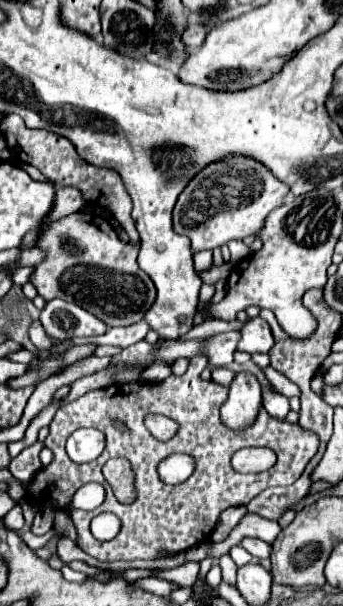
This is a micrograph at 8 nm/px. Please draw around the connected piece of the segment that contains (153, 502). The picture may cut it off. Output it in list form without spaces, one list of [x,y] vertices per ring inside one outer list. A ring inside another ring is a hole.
[[[202,355],[194,357],[194,361],[190,361],[188,365],[188,371],[180,377],[168,377],[164,379],[158,387],[156,385],[148,385],[148,383],[140,383],[140,381],[134,381],[134,383],[118,383],[118,385],[110,385],[110,389],[100,389],[100,391],[94,391],[94,393],[86,393],[86,397],[62,407],[56,411],[52,423],[48,425],[50,433],[44,441],[44,445],[54,453],[54,459],[52,463],[48,463],[44,469],[40,469],[34,479],[28,483],[26,487],[26,497],[38,507],[64,507],[64,511],[70,513],[74,525],[76,525],[76,531],[78,531],[78,545],[82,551],[86,551],[88,555],[96,557],[98,561],[102,563],[112,563],[112,561],[134,561],[134,559],[158,559],[162,553],[180,553],[188,547],[194,547],[202,541],[206,541],[218,521],[218,515],[226,509],[226,507],[232,507],[232,505],[248,505],[260,491],[268,489],[268,487],[278,487],[278,485],[292,485],[306,469],[306,465],[310,463],[310,459],[316,455],[318,451],[318,435],[310,429],[304,429],[296,423],[288,423],[288,421],[278,421],[278,419],[272,419],[268,417],[268,413],[262,409],[262,413],[258,415],[258,421],[252,425],[252,429],[248,429],[246,433],[234,433],[232,429],[226,429],[222,423],[220,423],[220,407],[224,405],[226,401],[226,387],[222,385],[216,385],[212,381],[202,381],[200,373],[202,369],[206,367],[206,359]],[[146,413],[162,413],[162,415],[168,415],[168,417],[174,417],[174,421],[178,421],[180,425],[180,433],[170,439],[168,443],[160,443],[156,437],[150,435],[150,431],[144,427],[144,415]],[[112,415],[122,419],[128,427],[130,433],[120,433],[118,429],[112,427]],[[80,427],[96,427],[100,431],[104,431],[106,435],[106,449],[104,453],[92,461],[92,463],[84,463],[84,465],[78,465],[74,461],[68,459],[66,451],[64,451],[64,443],[68,439],[68,435]],[[250,445],[256,445],[256,447],[270,447],[276,455],[278,455],[278,461],[274,463],[274,467],[270,471],[264,471],[264,473],[258,473],[258,475],[242,475],[242,473],[236,473],[230,465],[230,457],[234,455],[234,451],[242,449],[242,447],[250,447]],[[172,453],[188,453],[194,461],[196,461],[196,467],[194,467],[194,473],[184,481],[184,483],[178,483],[178,485],[168,485],[164,483],[160,477],[158,477],[158,465],[162,459],[166,459],[168,455]],[[112,457],[124,457],[130,461],[132,465],[132,473],[134,473],[134,487],[136,487],[136,493],[138,497],[130,503],[130,505],[124,505],[120,503],[116,497],[114,497],[114,491],[112,487],[108,485],[108,481],[104,479],[102,475],[102,467],[108,459]],[[90,481],[96,481],[96,483],[102,483],[104,489],[106,489],[106,501],[94,509],[94,511],[82,511],[82,509],[72,509],[72,497],[74,493],[78,491],[78,487],[90,483]],[[100,513],[114,513],[120,521],[122,521],[122,527],[120,527],[120,533],[112,539],[112,541],[96,541],[94,535],[90,533],[90,521],[100,515]]]

